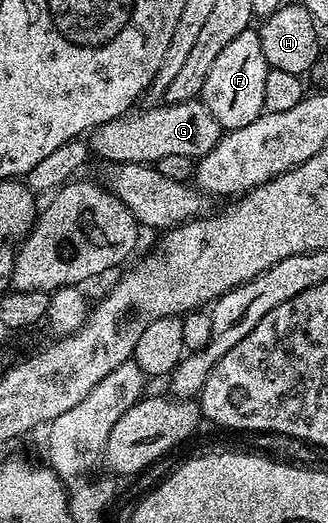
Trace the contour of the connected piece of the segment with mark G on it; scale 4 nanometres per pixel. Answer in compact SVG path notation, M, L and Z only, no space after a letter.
M184 101L183 103L158 103L143 109L143 113L116 117L99 127L90 129L87 144L94 158L102 157L102 162L118 165L119 163L139 163L153 165L167 155L187 155L200 159L207 155L219 143L222 135L221 124L211 115L204 101Z

